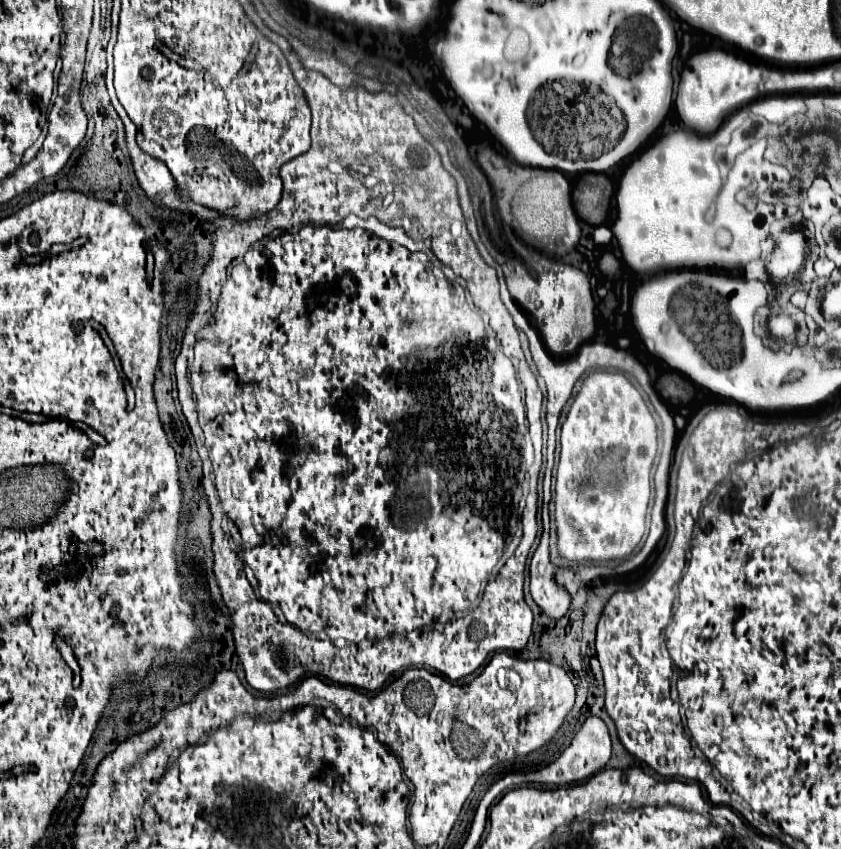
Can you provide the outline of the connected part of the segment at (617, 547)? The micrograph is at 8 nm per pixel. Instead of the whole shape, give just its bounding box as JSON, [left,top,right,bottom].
[556,371,656,561]

